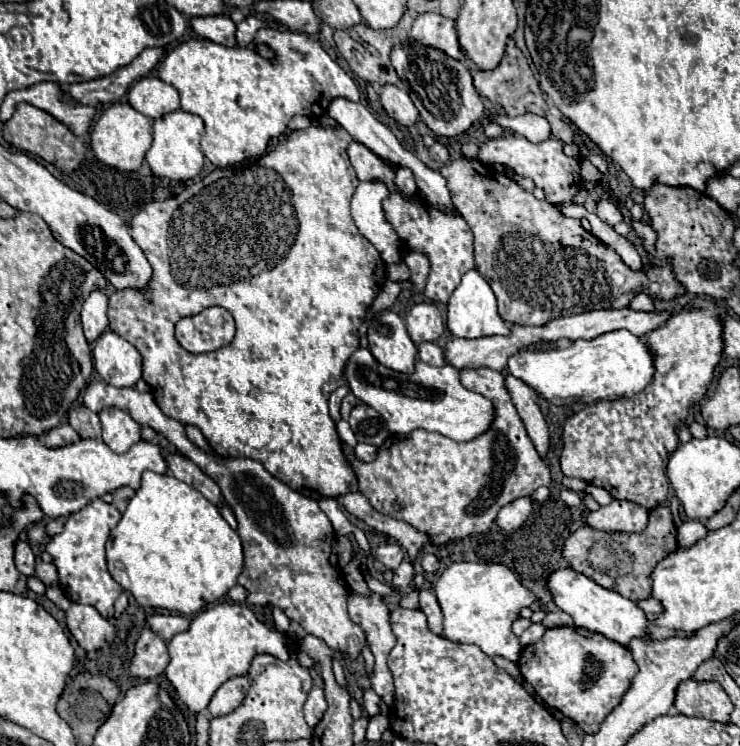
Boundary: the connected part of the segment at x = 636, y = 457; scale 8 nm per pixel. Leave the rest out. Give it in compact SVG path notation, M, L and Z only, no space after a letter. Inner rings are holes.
M694 298L688 308L682 308L680 312L670 316L664 326L648 334L646 342L656 356L654 382L632 398L598 400L594 404L588 404L584 410L580 410L578 414L570 416L564 422L562 454L560 454L560 468L564 476L580 478L588 484L608 490L612 498L630 500L650 510L666 500L670 490L666 464L672 450L678 448L678 436L676 436L678 422L686 420L690 406L706 396L714 378L714 370L722 360L722 350L724 350L722 314L724 314L724 306L720 306L720 302L710 298Z

